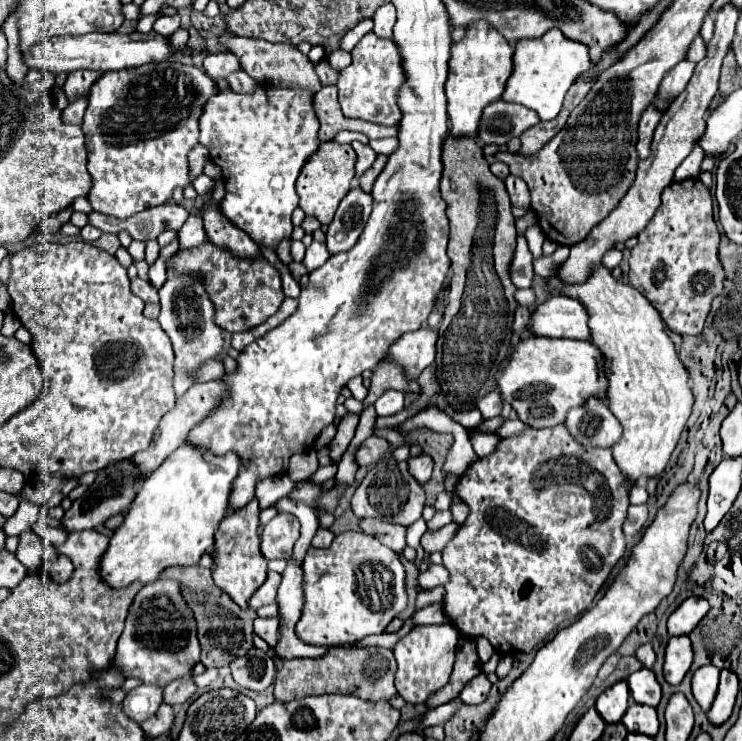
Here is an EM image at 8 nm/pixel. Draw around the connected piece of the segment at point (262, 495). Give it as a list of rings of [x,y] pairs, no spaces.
[[[289,477],[259,479],[255,485],[255,497],[257,497],[261,509],[265,509],[265,507],[271,507],[277,499],[287,497],[291,487],[293,487],[293,481]]]

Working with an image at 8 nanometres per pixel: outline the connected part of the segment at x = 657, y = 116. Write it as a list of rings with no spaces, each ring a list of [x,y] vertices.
[[[651,103],[649,109],[643,111],[641,121],[639,121],[639,143],[637,143],[637,151],[639,151],[639,159],[649,157],[651,153],[651,145],[653,145],[653,133],[661,121],[663,113]]]

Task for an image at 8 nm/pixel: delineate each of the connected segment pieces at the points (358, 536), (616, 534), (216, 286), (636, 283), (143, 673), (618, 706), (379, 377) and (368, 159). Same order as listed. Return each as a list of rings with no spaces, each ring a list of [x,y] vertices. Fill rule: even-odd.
[[[347,531],[333,539],[327,549],[311,547],[303,561],[305,571],[305,609],[301,611],[301,621],[297,623],[297,635],[309,645],[327,645],[341,647],[353,645],[355,641],[383,633],[391,619],[397,617],[407,607],[407,589],[405,589],[405,567],[395,551],[385,547],[377,537],[363,531]]]
[[[565,425],[549,427],[549,429],[533,429],[527,427],[521,435],[517,437],[507,437],[501,439],[497,449],[483,457],[477,459],[475,463],[469,465],[469,469],[463,473],[463,477],[457,483],[457,493],[461,499],[469,505],[471,513],[467,521],[459,527],[457,535],[447,543],[443,549],[443,565],[449,569],[451,579],[445,585],[445,615],[447,619],[461,631],[463,637],[487,637],[491,645],[495,647],[497,653],[507,653],[507,655],[517,655],[517,653],[531,653],[541,641],[545,641],[559,625],[575,621],[579,615],[583,615],[591,605],[609,577],[611,569],[619,563],[619,559],[625,555],[625,533],[623,533],[623,523],[627,519],[627,509],[629,509],[629,489],[635,483],[629,481],[617,463],[613,461],[611,449],[585,449],[583,445],[577,445],[577,441],[571,437]]]
[[[205,241],[199,247],[177,251],[175,257],[169,259],[169,267],[173,265],[179,271],[201,271],[207,277],[209,283],[209,295],[211,301],[215,303],[215,321],[221,325],[225,331],[237,333],[237,331],[247,331],[259,323],[263,323],[267,317],[271,317],[281,301],[285,299],[281,291],[281,275],[279,271],[269,265],[265,259],[257,261],[245,261],[233,257],[233,253],[227,253],[225,249],[219,249]]]
[[[685,179],[663,189],[661,207],[649,221],[629,257],[629,283],[659,309],[665,325],[679,335],[703,331],[711,301],[721,295],[725,271],[717,247],[719,231],[713,219],[709,189],[699,179]]]
[[[157,579],[145,585],[129,607],[113,665],[125,675],[125,679],[137,677],[141,683],[165,687],[169,681],[189,675],[195,663],[199,663],[195,619],[179,593],[179,583]]]
[[[619,681],[599,695],[595,709],[607,723],[619,723],[627,711],[627,701],[629,701],[627,681]]]
[[[381,363],[377,365],[377,369],[373,371],[373,377],[371,377],[371,387],[369,387],[369,393],[367,397],[363,399],[363,407],[369,407],[377,401],[377,397],[381,397],[383,391],[387,391],[387,387],[395,387],[395,389],[401,389],[401,391],[411,391],[411,393],[419,393],[421,387],[419,383],[407,383],[405,385],[405,379],[403,379],[403,373],[399,367],[393,367],[391,363]]]
[[[353,141],[351,143],[351,147],[355,149],[355,153],[357,153],[357,163],[355,163],[355,179],[353,179],[353,183],[357,185],[357,181],[359,181],[359,177],[373,165],[373,161],[375,161],[375,157],[377,157],[377,153],[373,153],[373,149],[369,147],[369,145],[363,145],[361,141]]]

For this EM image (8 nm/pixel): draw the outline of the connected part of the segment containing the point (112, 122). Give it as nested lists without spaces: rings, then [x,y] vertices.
[[[179,61],[149,63],[135,71],[103,73],[89,89],[87,111],[83,119],[85,147],[89,155],[87,171],[91,175],[91,191],[87,195],[93,211],[113,215],[117,219],[133,217],[133,213],[167,203],[177,187],[185,189],[189,179],[189,151],[199,145],[197,129],[205,101],[217,93],[215,81],[195,65]]]

